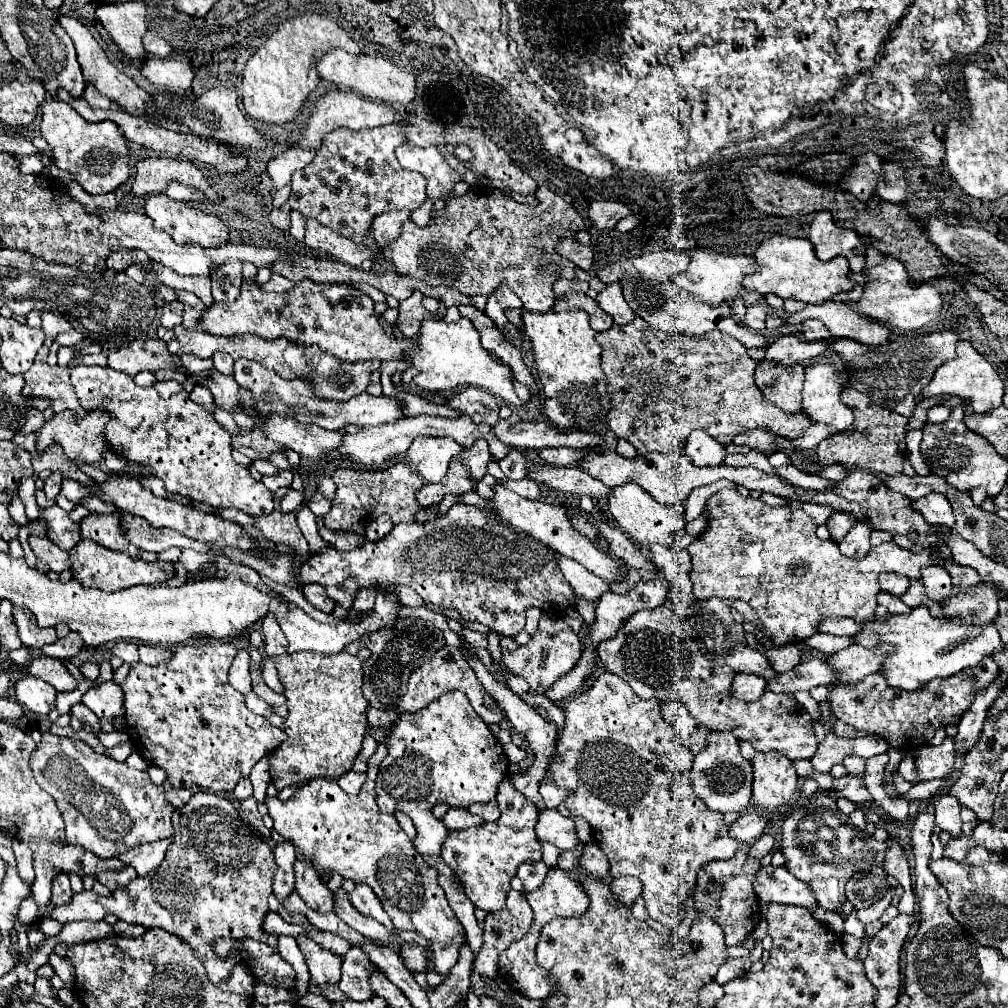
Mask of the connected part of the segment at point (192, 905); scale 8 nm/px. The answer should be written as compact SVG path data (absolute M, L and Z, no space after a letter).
M212 792L194 794L182 808L178 808L172 816L174 824L174 844L168 848L164 862L154 868L148 876L132 880L126 888L114 890L112 896L98 896L94 890L84 890L72 896L70 904L54 906L50 912L52 920L62 924L76 920L102 920L106 914L114 914L120 920L130 924L140 924L146 928L164 928L186 942L204 962L208 978L218 984L228 978L236 958L228 962L220 962L214 956L214 938L230 936L230 938L256 938L264 940L272 948L276 948L276 936L268 936L262 932L262 920L268 914L268 896L272 894L272 878L276 872L274 852L262 842L254 830L240 818L234 804Z

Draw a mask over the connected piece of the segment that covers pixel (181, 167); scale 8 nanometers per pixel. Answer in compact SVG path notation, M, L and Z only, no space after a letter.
M146 158L136 164L134 184L130 188L130 198L146 198L152 194L160 194L168 188L170 182L180 182L200 190L206 198L206 204L218 204L216 190L208 184L204 174L190 162L174 160L174 158Z

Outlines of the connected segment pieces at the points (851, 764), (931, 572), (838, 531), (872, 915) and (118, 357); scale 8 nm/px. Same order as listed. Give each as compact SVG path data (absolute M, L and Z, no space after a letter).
M857 755L847 756L844 760L844 766L852 776L861 778L864 774L865 759Z
M928 566L924 572L920 572L920 580L926 588L926 594L934 602L944 602L952 592L952 580L950 574L942 566Z
M836 512L830 520L828 520L828 530L830 530L830 536L834 542L840 542L844 540L844 536L848 534L848 528L852 528L852 524L856 524L858 520L852 516L852 514L846 514L846 512Z
M888 894L888 896L884 896L880 902L872 904L870 908L864 908L864 910L856 910L856 914L858 914L858 920L860 920L860 922L864 922L864 924L876 922L876 920L882 916L882 912L884 912L888 906L890 906L890 894Z
M160 338L152 340L134 340L128 346L118 348L108 356L108 366L124 372L124 374L138 374L142 370L156 372L156 370L180 370L182 362L178 356L172 356L166 348L166 342Z

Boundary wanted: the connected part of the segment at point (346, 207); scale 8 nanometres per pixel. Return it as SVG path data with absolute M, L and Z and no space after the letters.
M396 124L360 132L352 132L350 128L332 130L314 160L292 176L290 208L360 244L378 214L388 210L416 210L426 202L424 176L402 168L394 156L394 148L402 142L404 130Z

